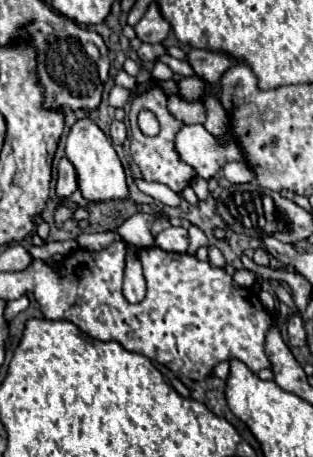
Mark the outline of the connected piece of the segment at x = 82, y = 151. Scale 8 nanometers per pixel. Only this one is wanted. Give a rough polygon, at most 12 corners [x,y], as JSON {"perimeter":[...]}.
{"perimeter":[[93,120],[65,152],[87,200],[127,198],[121,160]]}

